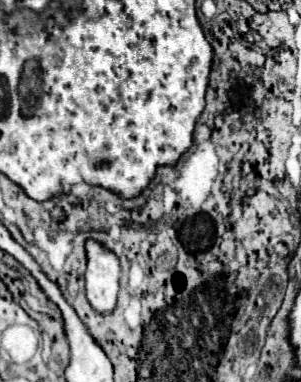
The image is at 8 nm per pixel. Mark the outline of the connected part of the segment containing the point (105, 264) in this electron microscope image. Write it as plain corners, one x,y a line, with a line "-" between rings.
91,238
85,242
85,252
87,252
87,270
85,270
87,298
97,312
107,314
117,304
119,274
121,274
119,258
115,252
107,250
97,240

